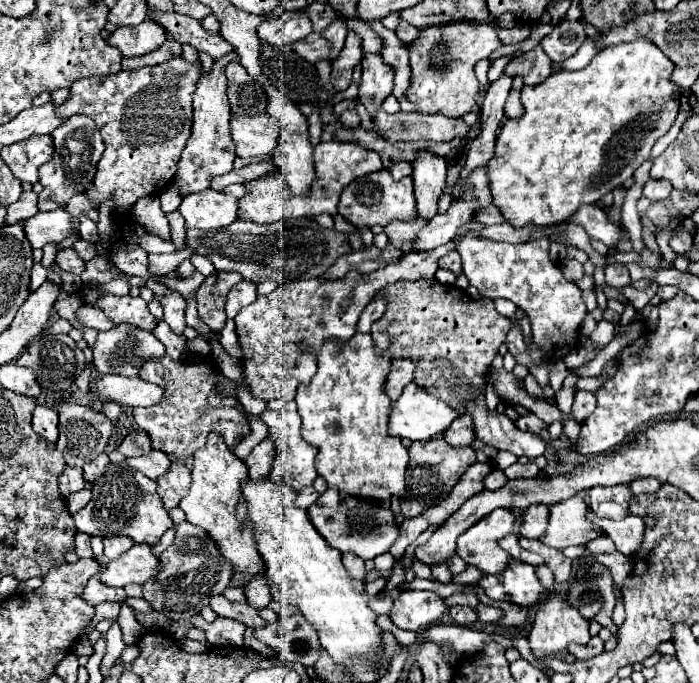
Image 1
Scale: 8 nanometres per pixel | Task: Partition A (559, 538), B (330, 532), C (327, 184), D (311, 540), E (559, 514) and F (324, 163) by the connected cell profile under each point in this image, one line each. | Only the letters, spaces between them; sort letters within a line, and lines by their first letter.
A E
B
C F
D

